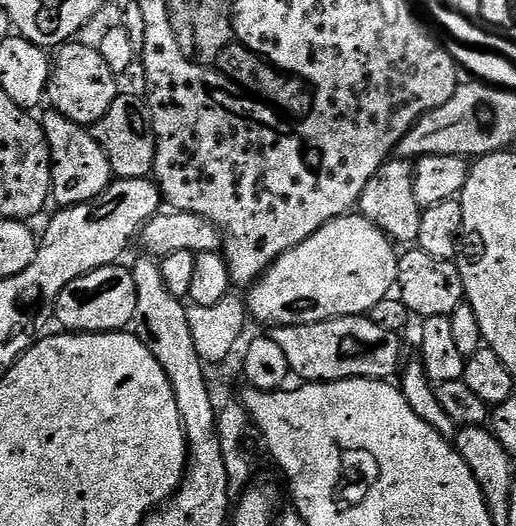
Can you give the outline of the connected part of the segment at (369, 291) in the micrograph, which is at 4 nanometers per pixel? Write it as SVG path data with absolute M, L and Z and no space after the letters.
M359 214L340 216L332 220L318 234L306 238L294 250L282 255L268 271L251 285L252 292L246 296L246 308L260 324L272 328L282 326L306 326L314 322L326 322L343 316L367 316L378 302L393 295L400 278L400 256L397 245L378 226Z

